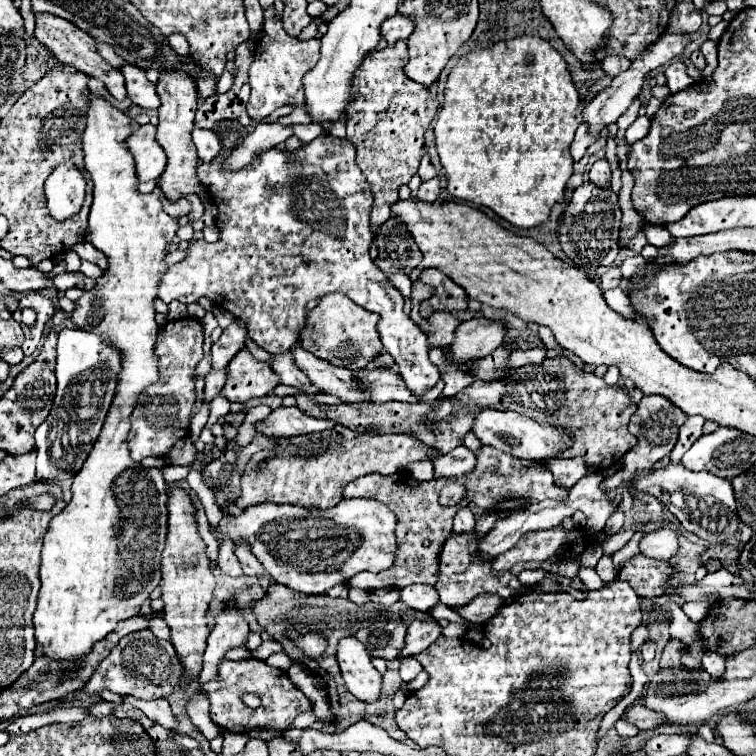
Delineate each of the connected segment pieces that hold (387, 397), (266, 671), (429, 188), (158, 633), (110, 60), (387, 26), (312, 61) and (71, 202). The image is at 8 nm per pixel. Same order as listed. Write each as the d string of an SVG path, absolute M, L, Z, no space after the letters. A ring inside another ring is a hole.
M374 369L374 371L358 371L358 381L368 387L366 393L370 393L374 403L386 403L386 401L406 401L406 403L418 403L422 397L414 395L406 389L406 383L402 383L398 373L392 373L390 369Z
M222 659L218 663L218 679L212 679L202 687L206 691L206 697L210 701L210 719L222 727L224 731L232 733L248 733L252 729L280 729L292 725L294 717L310 711L310 701L298 691L288 675L276 667L266 665L260 659L244 659L244 661L228 661ZM242 693L256 693L262 699L262 705L258 709L250 709L242 703Z
M434 177L434 179L430 179L430 181L424 181L414 195L416 195L418 199L426 201L426 203L438 201L438 199L440 199L440 179Z
M162 617L150 619L149 629L157 638L170 641L170 629Z
M98 43L98 51L100 51L100 55L102 55L102 59L110 65L110 67L114 67L114 69L122 69L122 63L124 63L124 59L122 57L118 57L112 49L108 49L104 43Z
M396 13L394 17L390 17L390 19L386 19L382 25L380 25L380 33L382 33L382 37L388 41L388 45L394 45L396 41L406 41L410 35L412 35L412 31L414 31L414 23L412 23L412 19L408 19L408 17L404 17L404 15L400 15L400 13Z
M268 7L264 11L264 31L256 45L254 63L250 67L250 87L252 95L248 101L248 115L256 121L262 121L268 117L274 109L284 105L296 105L304 107L304 87L302 77L318 63L320 57L320 39L300 41L296 37L290 37L282 29L282 21L278 19L274 7Z
M72 163L58 165L44 183L48 211L54 219L64 221L82 209L86 197L86 181Z

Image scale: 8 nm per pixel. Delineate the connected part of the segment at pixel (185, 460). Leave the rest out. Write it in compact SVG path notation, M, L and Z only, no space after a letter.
M188 437L180 439L166 457L166 463L170 465L192 465L192 461L194 461L194 445Z

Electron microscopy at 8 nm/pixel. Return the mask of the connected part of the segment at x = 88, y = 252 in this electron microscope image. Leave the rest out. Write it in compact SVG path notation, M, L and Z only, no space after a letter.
M76 243L74 247L70 247L70 251L76 251L80 259L86 259L90 263L96 263L100 269L108 267L108 261L104 259L104 255L100 251L96 251L96 247L92 243Z

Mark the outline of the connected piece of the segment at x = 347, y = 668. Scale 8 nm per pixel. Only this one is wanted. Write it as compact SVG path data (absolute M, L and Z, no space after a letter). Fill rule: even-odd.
M346 637L340 641L336 655L348 691L360 701L376 701L382 691L382 675L372 667L364 643L356 637Z

